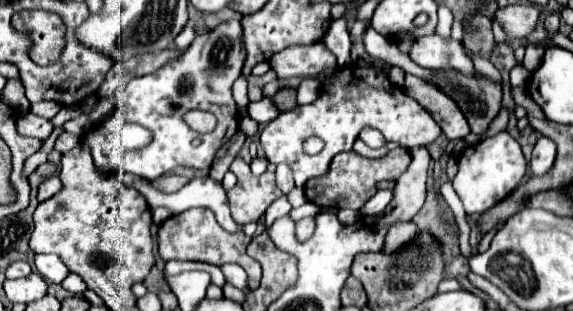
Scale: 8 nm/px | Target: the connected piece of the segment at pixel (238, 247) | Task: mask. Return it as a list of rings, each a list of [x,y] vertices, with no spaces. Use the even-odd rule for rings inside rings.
[[[193,207],[189,211],[183,211],[179,215],[169,217],[159,225],[157,231],[157,245],[159,245],[159,255],[163,261],[179,259],[179,261],[205,261],[213,265],[223,265],[223,263],[237,263],[245,269],[247,273],[247,289],[257,289],[259,279],[261,279],[261,267],[255,259],[247,257],[245,247],[251,243],[251,237],[243,233],[227,235],[219,223],[215,221],[215,213],[207,207]]]

